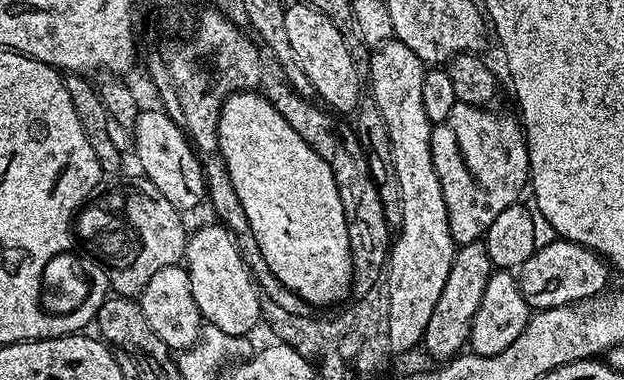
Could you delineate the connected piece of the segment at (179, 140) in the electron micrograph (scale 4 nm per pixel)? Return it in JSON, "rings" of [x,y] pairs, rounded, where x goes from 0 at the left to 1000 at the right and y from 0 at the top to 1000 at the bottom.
{"rings":[[[247,279],[234,289],[221,292],[220,332],[216,339],[216,403],[220,421],[226,429],[224,461],[240,474],[287,553],[296,547],[316,547],[330,524],[330,466],[322,437],[322,421],[311,397],[298,345],[290,339],[269,308],[256,282]]]}

